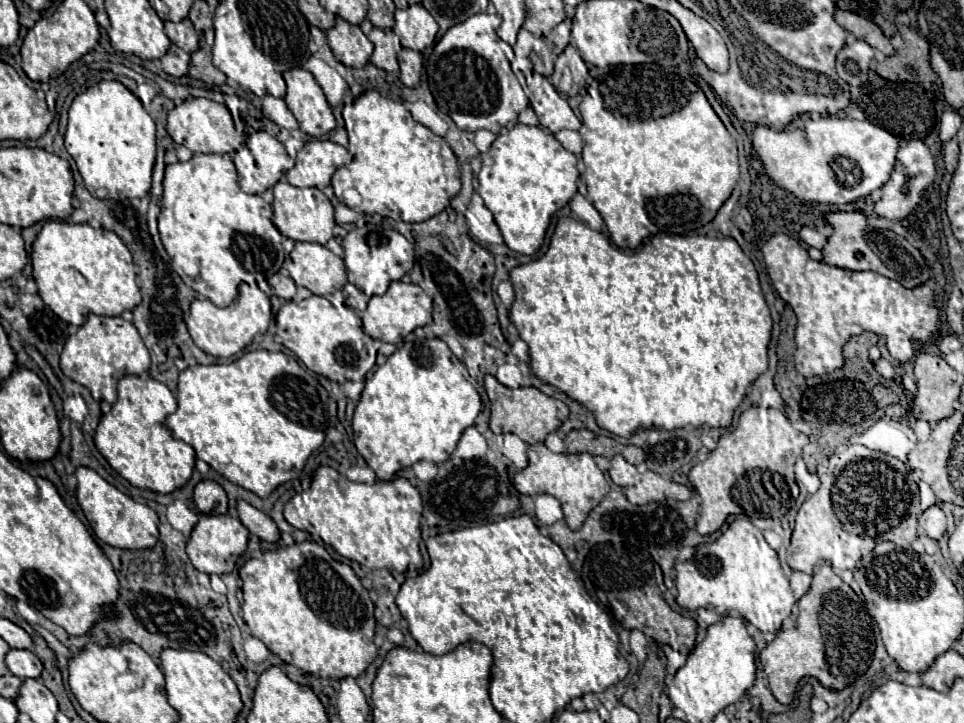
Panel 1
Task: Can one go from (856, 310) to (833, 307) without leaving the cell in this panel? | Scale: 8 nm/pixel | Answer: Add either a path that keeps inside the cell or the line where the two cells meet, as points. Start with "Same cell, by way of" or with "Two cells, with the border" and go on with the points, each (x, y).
Same cell, by way of (849, 318)

